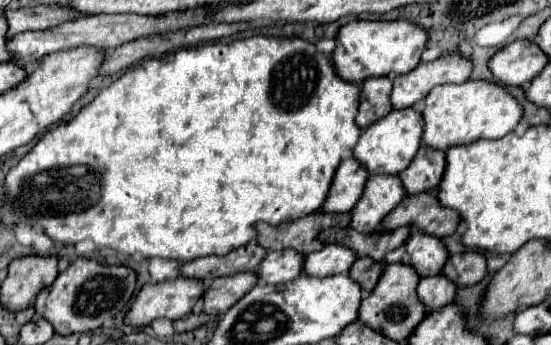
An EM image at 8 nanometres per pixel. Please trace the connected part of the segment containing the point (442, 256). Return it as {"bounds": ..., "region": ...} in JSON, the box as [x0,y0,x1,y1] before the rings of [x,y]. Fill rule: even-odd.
{"bounds":[385,230,449,278],"region":[[[413,230],[407,242],[397,250],[389,252],[385,260],[409,264],[415,268],[419,278],[427,278],[427,276],[437,276],[441,272],[447,256],[449,254],[439,238]]]}

